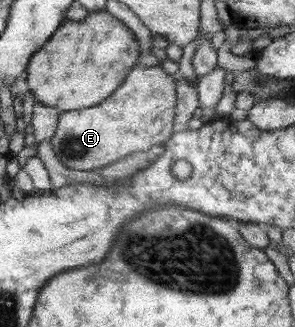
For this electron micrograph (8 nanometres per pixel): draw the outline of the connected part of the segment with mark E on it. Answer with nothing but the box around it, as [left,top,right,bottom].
[48,65,176,172]

